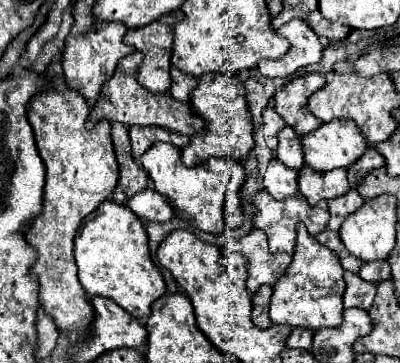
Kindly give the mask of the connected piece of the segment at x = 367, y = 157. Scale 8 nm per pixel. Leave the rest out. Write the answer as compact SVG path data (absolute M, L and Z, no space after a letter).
M370 147L354 165L348 167L348 181L350 181L350 187L352 187L352 189L358 189L360 179L362 179L366 173L370 173L370 171L382 167L382 165L384 165L384 157L382 157L380 153L376 153L376 151Z

